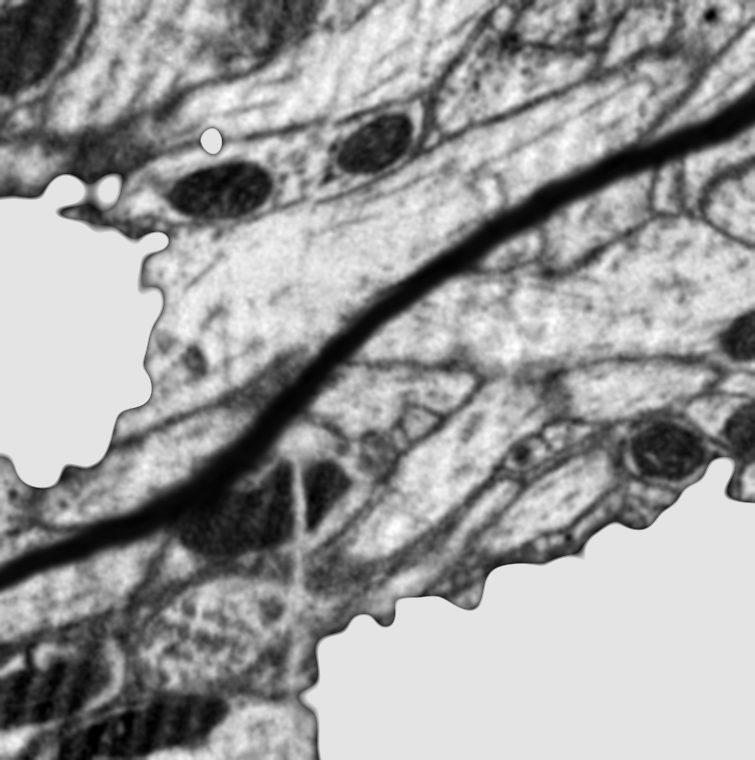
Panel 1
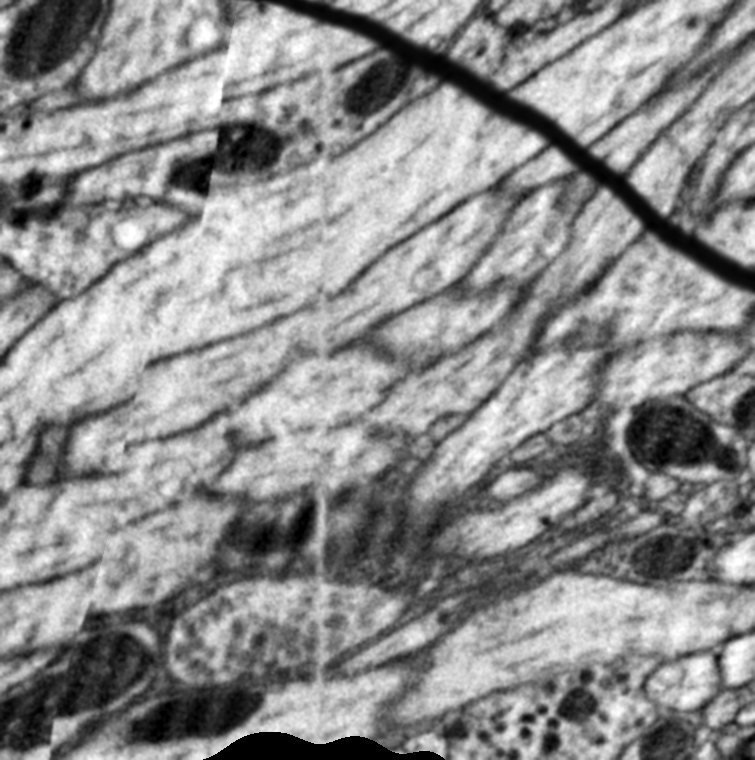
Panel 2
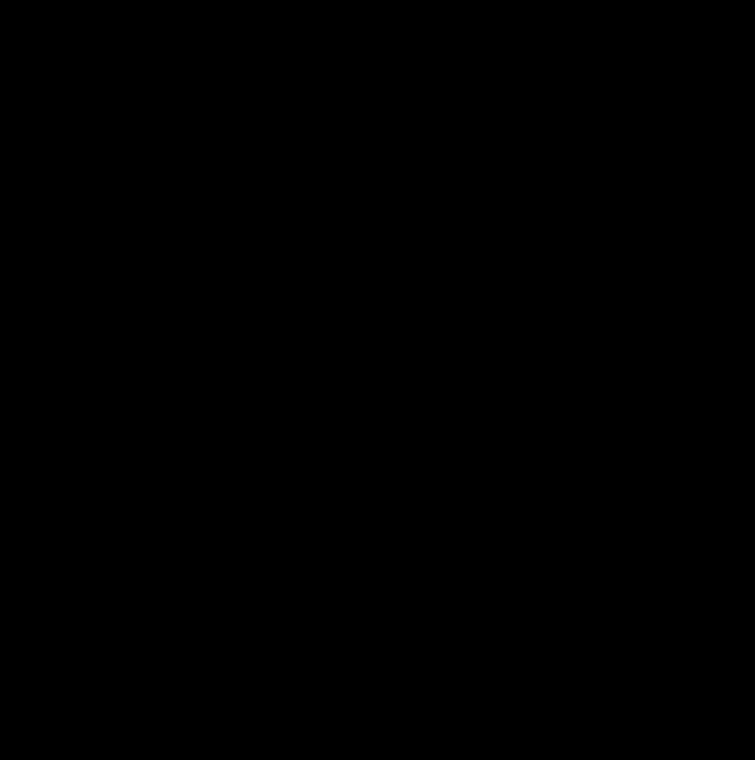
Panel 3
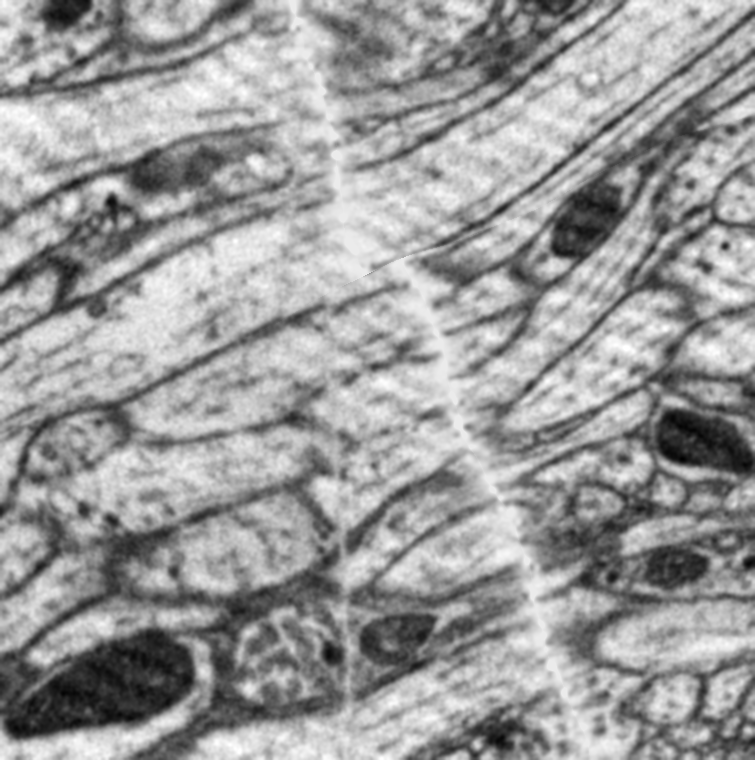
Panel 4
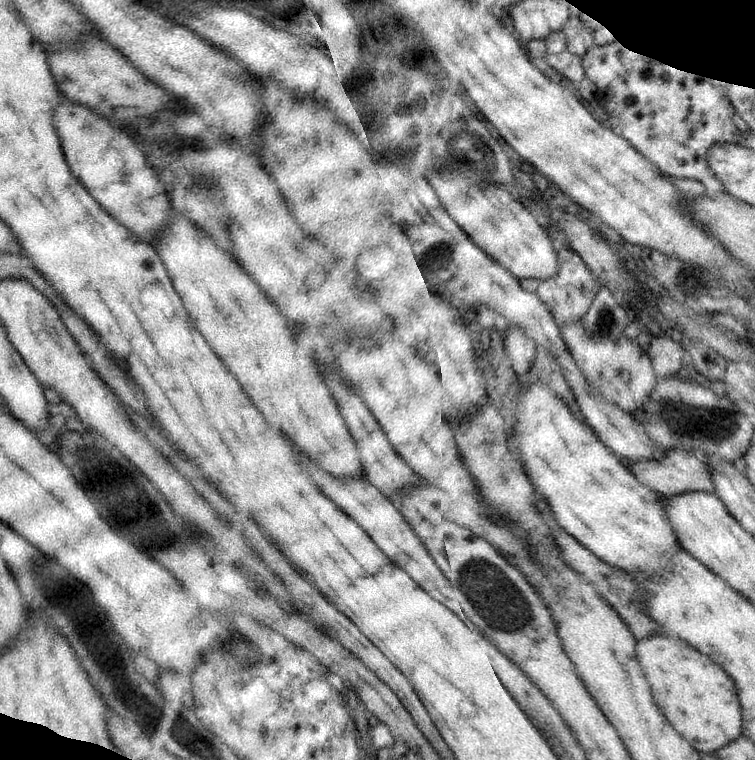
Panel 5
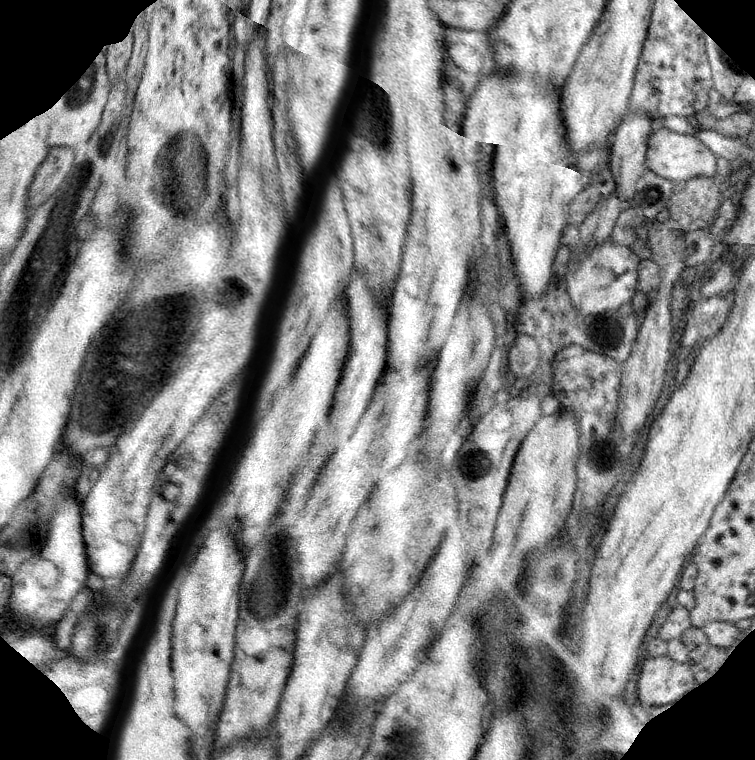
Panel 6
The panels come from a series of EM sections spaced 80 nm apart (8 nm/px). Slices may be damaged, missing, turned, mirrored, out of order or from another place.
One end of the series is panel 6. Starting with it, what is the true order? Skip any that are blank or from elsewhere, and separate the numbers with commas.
6, 5, 4, 2, 1

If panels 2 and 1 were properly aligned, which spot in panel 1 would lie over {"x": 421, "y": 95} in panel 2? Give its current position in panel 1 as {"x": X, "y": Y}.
{"x": 411, "y": 159}

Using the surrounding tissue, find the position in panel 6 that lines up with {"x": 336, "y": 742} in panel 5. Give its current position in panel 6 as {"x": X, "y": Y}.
{"x": 207, "y": 16}

